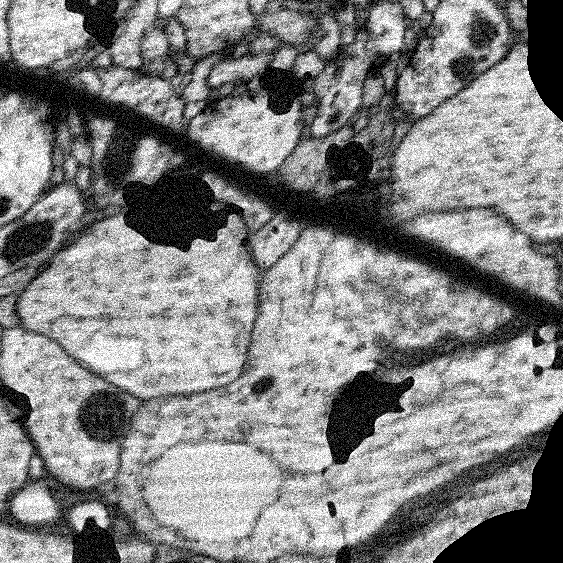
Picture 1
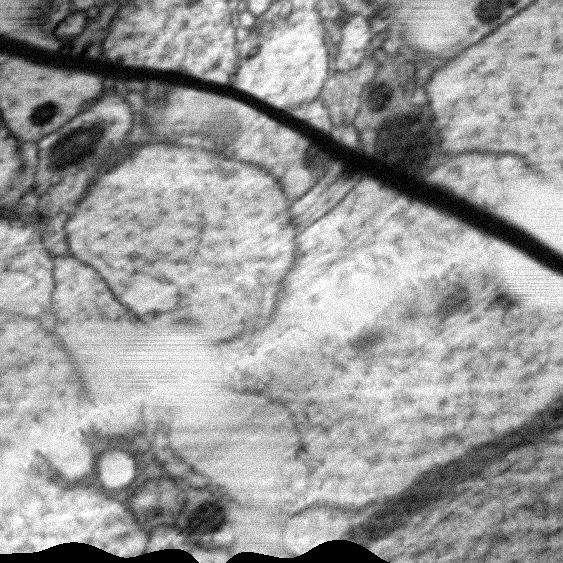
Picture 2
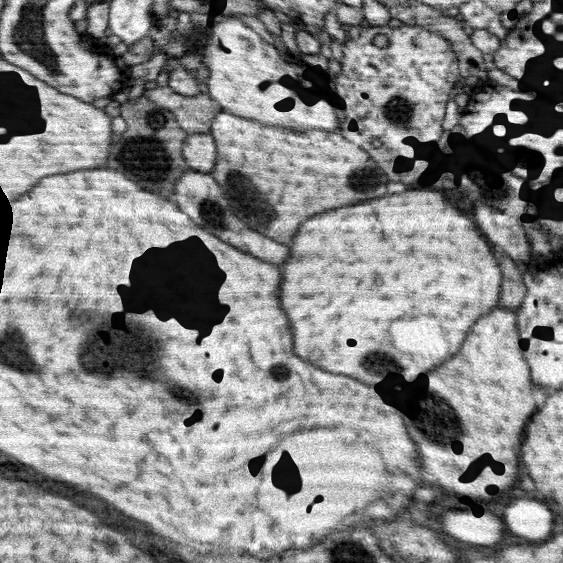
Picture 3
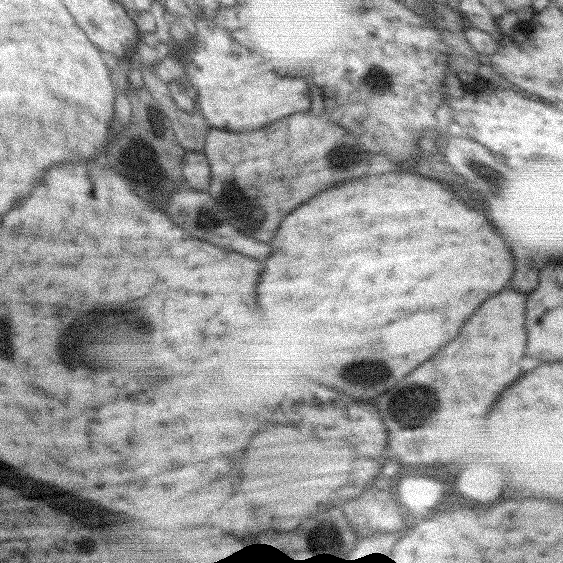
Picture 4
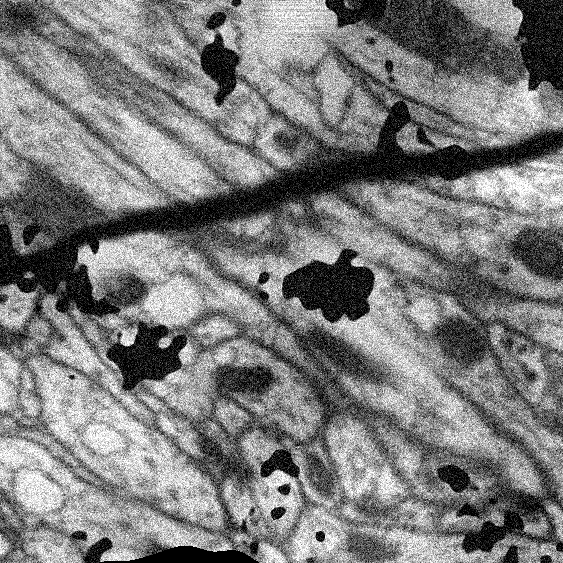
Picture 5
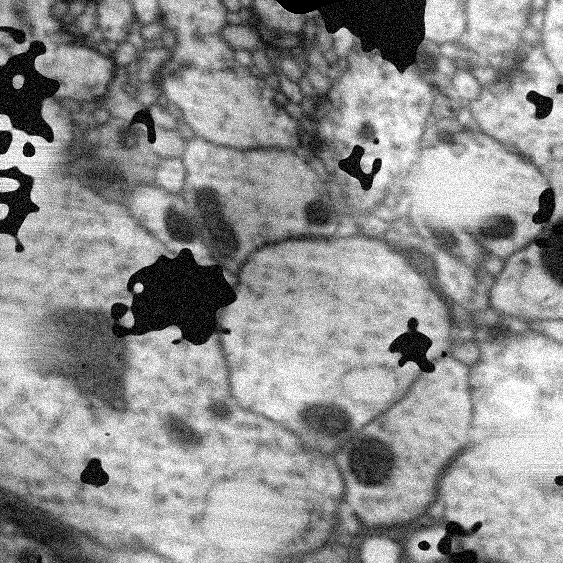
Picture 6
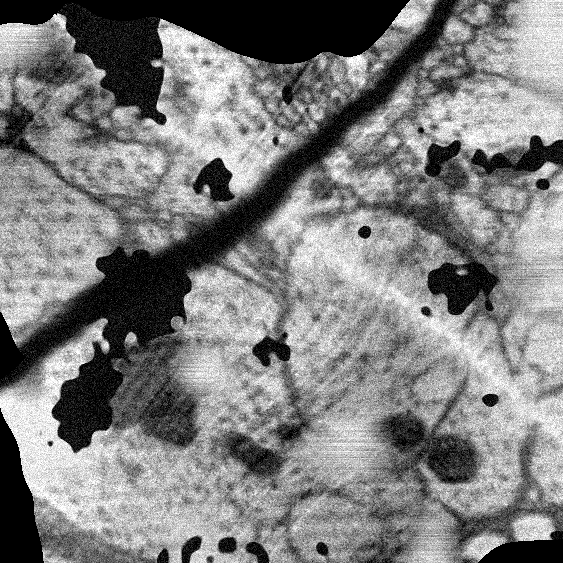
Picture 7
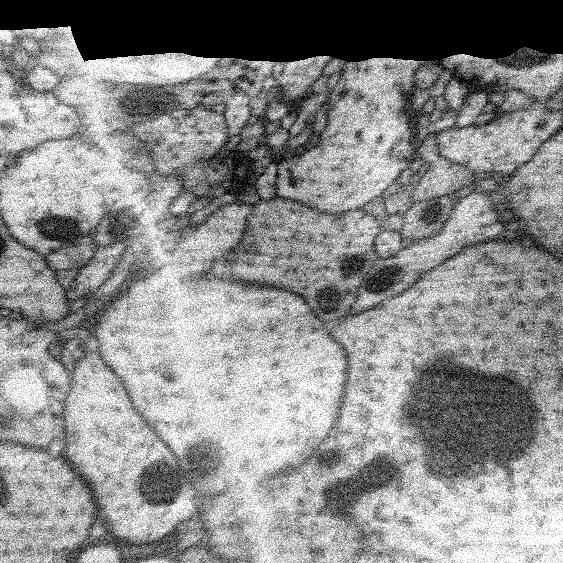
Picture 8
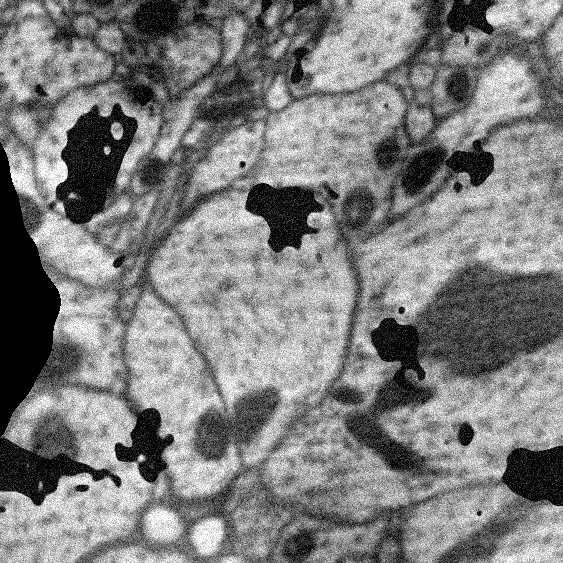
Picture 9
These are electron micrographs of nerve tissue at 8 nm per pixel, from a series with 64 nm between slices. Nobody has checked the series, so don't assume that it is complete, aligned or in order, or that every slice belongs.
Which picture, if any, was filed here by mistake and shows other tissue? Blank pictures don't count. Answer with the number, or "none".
5

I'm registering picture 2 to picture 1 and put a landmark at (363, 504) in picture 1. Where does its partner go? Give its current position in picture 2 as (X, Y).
(382, 466)

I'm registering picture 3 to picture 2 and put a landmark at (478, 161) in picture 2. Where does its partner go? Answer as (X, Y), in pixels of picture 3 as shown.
(83, 178)

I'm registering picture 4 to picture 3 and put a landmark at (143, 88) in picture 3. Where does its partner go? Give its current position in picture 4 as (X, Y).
(148, 74)

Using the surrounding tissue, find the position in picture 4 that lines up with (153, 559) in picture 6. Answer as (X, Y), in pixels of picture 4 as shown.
(206, 529)

